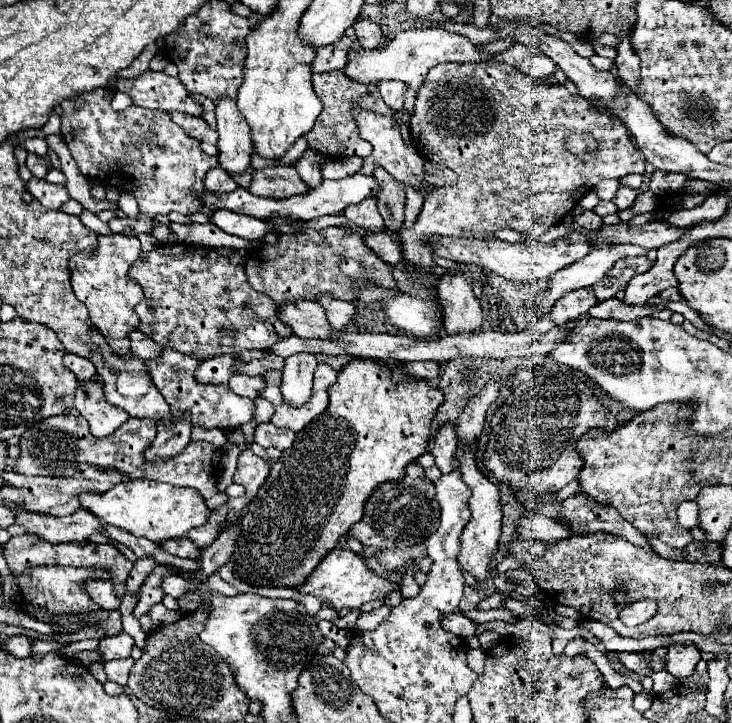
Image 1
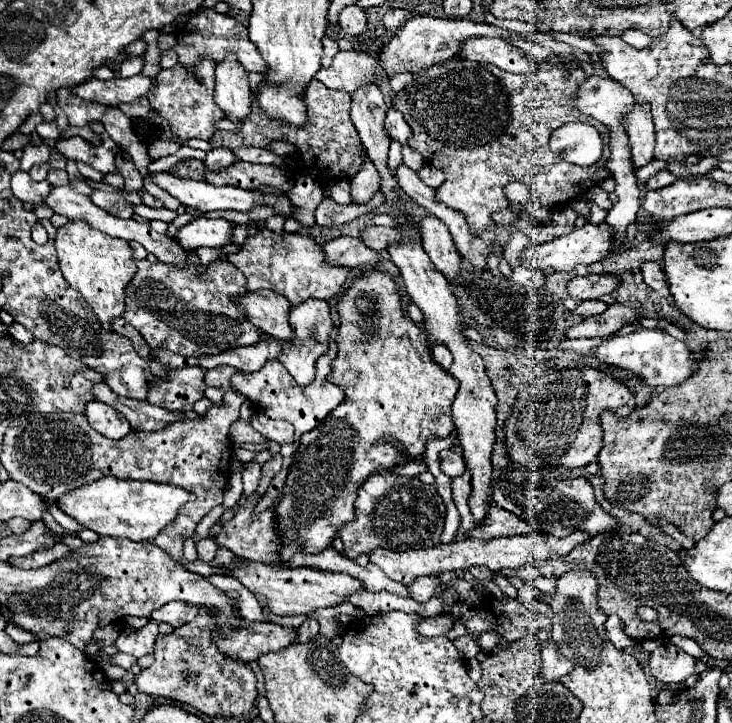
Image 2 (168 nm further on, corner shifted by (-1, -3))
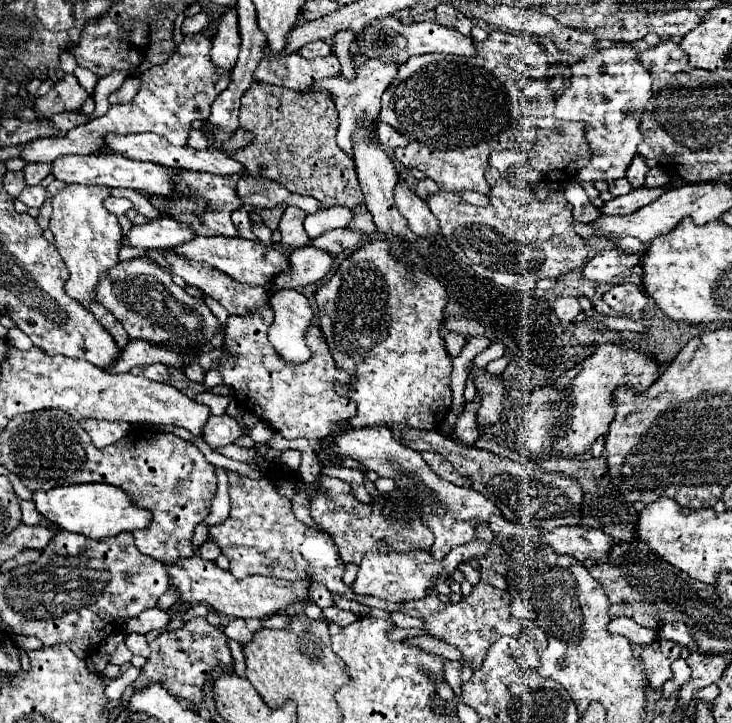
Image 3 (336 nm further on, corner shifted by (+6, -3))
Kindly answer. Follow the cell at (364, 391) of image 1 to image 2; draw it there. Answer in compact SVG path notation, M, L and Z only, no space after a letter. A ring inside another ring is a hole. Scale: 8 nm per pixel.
M367 271L355 277L351 287L339 297L337 313L339 327L335 341L339 345L339 353L333 361L333 371L329 379L331 383L339 385L347 397L317 429L305 433L299 441L299 449L289 469L285 495L281 495L277 503L281 537L287 539L283 541L281 549L283 559L289 559L295 549L317 553L329 547L339 527L355 519L353 503L363 481L369 475L375 475L381 467L387 469L405 463L405 455L401 455L401 451L393 445L377 445L379 437L397 437L405 445L409 459L417 459L423 455L427 439L447 437L451 431L455 431L455 423L451 423L451 403L455 399L459 383L455 383L455 377L451 377L449 371L441 369L439 363L431 359L431 345L427 341L427 335L403 313L401 297L397 293L393 277L383 271Z

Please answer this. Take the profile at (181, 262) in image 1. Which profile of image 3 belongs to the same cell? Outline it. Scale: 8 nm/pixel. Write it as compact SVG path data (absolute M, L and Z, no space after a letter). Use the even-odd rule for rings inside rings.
M136 257L120 261L96 287L96 301L102 303L126 329L132 339L144 339L152 345L176 343L182 349L204 349L224 325L208 309L204 299L192 297L184 287L172 281L172 275L164 271L154 259Z

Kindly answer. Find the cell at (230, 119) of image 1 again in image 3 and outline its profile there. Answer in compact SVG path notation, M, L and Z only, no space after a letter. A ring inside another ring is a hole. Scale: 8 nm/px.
M232 7L228 13L222 15L210 51L210 59L220 75L230 73L230 69L236 63L238 51L240 51L240 35L236 31L236 7Z

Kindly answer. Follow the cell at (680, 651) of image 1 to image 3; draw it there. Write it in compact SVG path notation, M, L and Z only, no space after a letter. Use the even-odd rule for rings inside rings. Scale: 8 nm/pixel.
M654 639L648 647L644 647L640 657L644 661L646 679L650 687L662 687L666 681L674 677L672 663L680 659L680 651L680 645L666 639Z

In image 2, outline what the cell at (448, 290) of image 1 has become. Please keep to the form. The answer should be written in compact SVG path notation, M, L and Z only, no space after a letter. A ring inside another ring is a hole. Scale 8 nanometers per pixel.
M427 215L421 221L421 241L423 241L423 249L427 251L427 255L431 257L431 261L435 263L435 267L449 279L449 281L457 281L459 279L459 263L461 263L461 255L457 253L451 233L447 231L447 225L443 225L441 219Z

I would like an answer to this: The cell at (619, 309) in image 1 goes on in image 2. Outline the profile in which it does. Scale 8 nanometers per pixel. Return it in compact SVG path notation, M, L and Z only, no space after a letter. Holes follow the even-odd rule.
M581 301L571 313L581 315L581 317L593 317L593 315L601 315L607 309L607 305L603 301Z

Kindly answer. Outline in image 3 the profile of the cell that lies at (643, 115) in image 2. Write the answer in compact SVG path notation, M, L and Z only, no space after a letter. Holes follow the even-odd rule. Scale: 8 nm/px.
M638 153L638 155L632 159L632 163L630 163L630 167L628 167L628 173L626 173L626 177L630 179L632 187L636 189L636 187L642 187L642 185L644 185L644 179L646 179L646 175L648 175L646 157L642 157L642 155Z

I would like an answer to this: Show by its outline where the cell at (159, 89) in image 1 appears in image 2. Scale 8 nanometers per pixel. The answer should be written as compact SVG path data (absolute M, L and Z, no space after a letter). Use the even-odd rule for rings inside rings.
M133 75L129 79L87 79L87 83L79 83L79 87L69 87L69 91L75 91L81 99L103 103L103 105L119 105L119 103L131 103L139 97L147 97L151 89L151 81L145 75Z

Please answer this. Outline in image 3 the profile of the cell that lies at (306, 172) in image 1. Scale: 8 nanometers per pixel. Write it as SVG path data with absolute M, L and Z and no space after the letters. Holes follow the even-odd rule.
M286 207L282 219L280 219L280 231L282 231L282 243L292 247L304 247L310 239L302 227L306 213L298 207Z

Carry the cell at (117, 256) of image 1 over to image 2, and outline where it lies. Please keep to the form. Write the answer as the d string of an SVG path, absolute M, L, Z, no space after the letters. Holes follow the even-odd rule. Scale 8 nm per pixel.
M69 221L67 225L57 229L55 237L57 261L67 283L77 289L87 303L97 313L99 321L107 325L111 331L111 319L123 315L125 309L125 285L133 279L137 267L133 261L133 249L127 241L109 237L107 233L91 227L87 221Z

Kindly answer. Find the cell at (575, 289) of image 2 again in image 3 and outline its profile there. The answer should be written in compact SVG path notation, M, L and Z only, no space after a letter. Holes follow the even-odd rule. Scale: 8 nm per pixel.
M622 249L598 251L582 269L582 279L618 285L632 275L632 269L638 265L638 261L638 253L626 253Z

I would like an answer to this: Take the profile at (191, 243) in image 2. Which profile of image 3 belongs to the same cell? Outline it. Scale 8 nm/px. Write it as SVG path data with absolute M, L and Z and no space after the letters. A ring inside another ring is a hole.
M164 215L152 223L134 225L128 235L124 235L124 245L142 249L172 249L192 239L196 239L192 227Z

